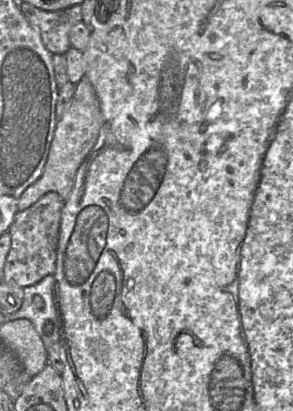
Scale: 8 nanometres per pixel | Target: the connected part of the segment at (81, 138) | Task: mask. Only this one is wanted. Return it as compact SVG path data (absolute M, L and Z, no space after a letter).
M84 76L76 85L69 108L57 122L42 175L22 193L17 211L23 211L48 192L56 192L66 200L74 186L75 174L94 147L103 123L100 102L90 81Z

